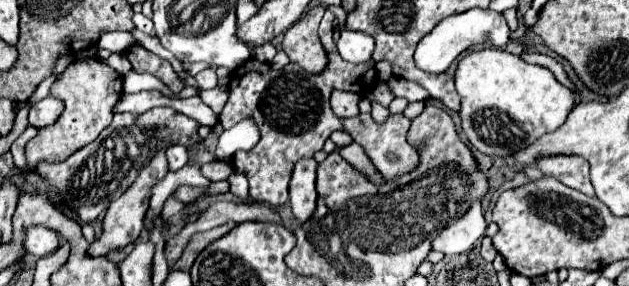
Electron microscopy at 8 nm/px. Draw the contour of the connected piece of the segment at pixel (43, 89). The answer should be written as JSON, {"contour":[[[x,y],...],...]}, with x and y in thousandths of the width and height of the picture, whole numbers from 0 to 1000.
{"contour":[[[83,262],[83,269],[76,269],[76,276],[70,276],[64,297],[60,297],[60,311],[54,318],[51,339],[45,346],[40,364],[52,374],[64,346],[70,346],[73,332],[79,332],[79,297],[86,297],[89,290],[89,276],[92,276],[92,262]]]}

